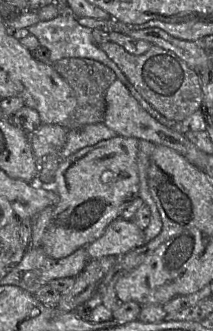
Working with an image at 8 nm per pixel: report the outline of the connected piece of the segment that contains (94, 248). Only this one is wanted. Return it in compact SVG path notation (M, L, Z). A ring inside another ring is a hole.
M118 217L97 240L86 247L86 251L90 260L111 255L123 256L145 243L144 230L131 220Z

